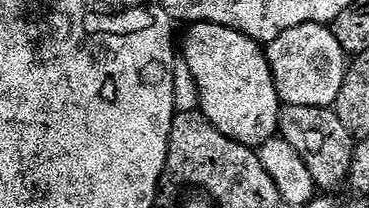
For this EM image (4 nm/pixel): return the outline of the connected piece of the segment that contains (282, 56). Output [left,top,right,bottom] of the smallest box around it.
[276,22,346,102]

